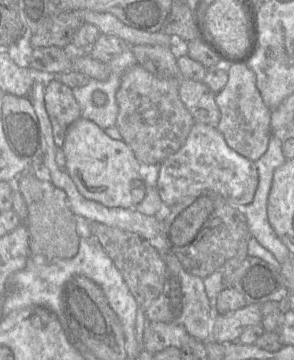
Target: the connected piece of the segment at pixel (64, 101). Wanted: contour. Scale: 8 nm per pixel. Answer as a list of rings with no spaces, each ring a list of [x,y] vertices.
[[[53,79],[45,85],[44,101],[52,124],[56,146],[62,147],[68,128],[81,117],[81,110],[72,89]]]

